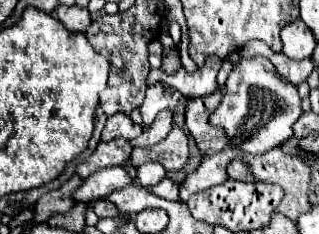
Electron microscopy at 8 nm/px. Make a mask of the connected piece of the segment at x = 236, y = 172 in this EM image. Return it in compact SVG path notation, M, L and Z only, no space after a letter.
M233 160L227 166L227 176L233 178L233 180L253 180L253 176L247 172L247 168L245 168L245 164L241 160Z

